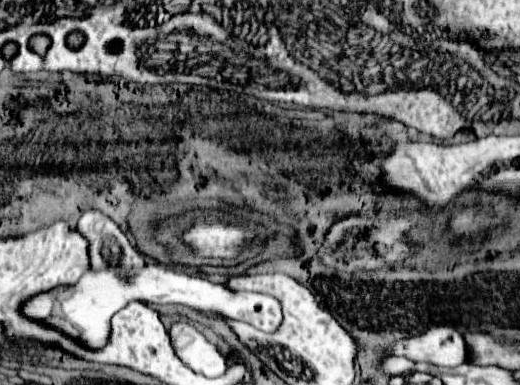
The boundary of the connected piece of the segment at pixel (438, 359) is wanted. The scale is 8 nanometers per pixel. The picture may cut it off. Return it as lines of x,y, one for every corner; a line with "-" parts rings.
437,324
408,340
394,342
392,356
406,356
412,362
430,362
436,366
460,366
470,362
468,346
452,324

